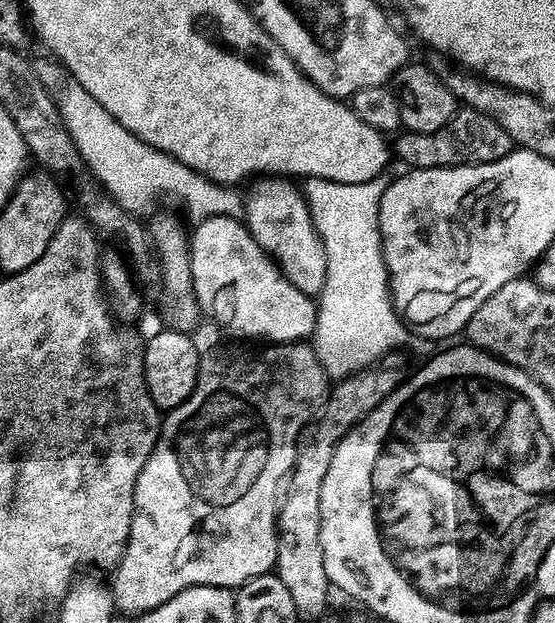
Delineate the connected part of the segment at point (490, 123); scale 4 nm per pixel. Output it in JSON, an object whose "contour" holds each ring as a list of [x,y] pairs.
{"contour":[[[462,107],[447,122],[447,126],[439,126],[439,130],[430,132],[402,131],[392,141],[391,152],[405,163],[406,169],[411,168],[454,168],[464,164],[486,164],[503,158],[508,152],[514,151],[515,145],[511,134],[499,126],[487,114],[479,114],[474,108]]]}

